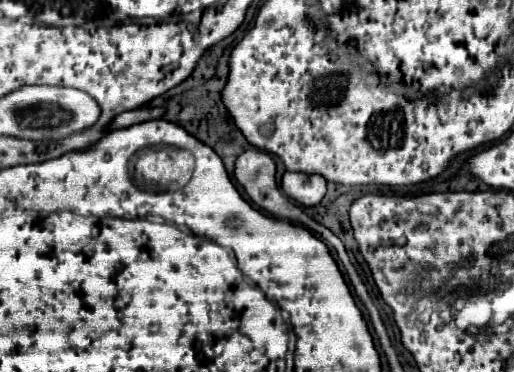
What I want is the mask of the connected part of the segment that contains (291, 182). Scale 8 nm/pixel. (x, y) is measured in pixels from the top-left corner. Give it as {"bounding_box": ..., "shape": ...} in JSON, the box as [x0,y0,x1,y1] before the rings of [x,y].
{"bounding_box":[282,171,326,207],"shape":[[[286,171],[282,177],[282,189],[296,203],[304,207],[312,207],[312,205],[318,205],[326,195],[326,181],[318,173],[308,175],[308,173]]]}

